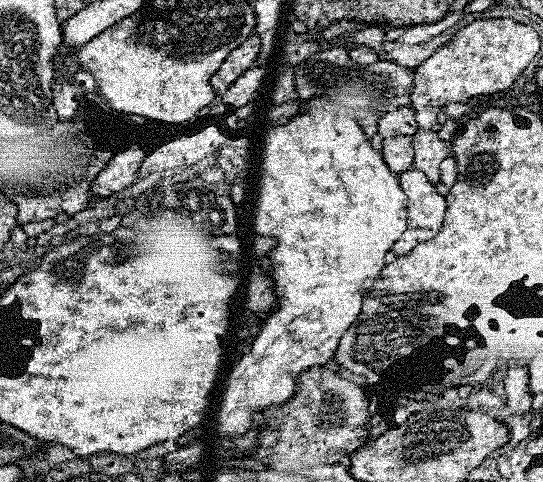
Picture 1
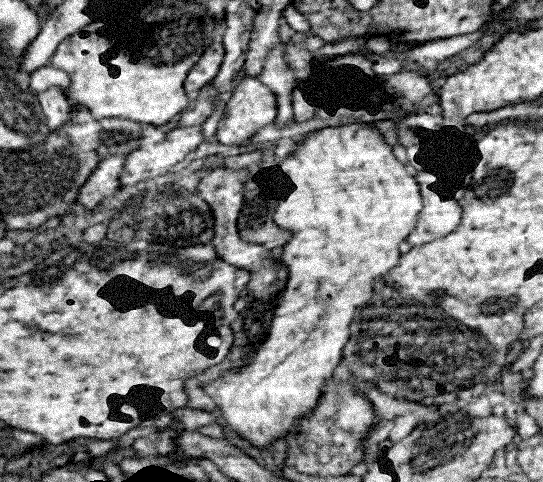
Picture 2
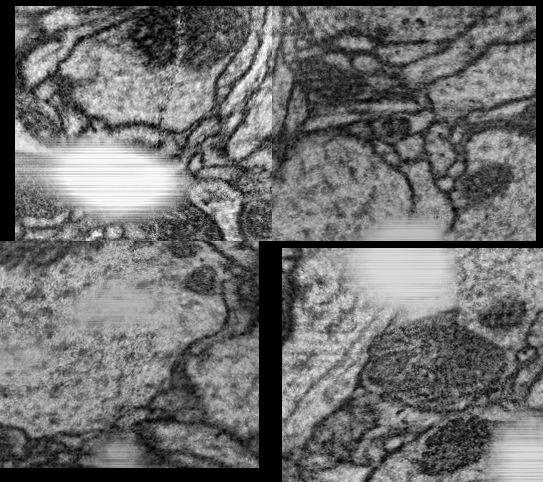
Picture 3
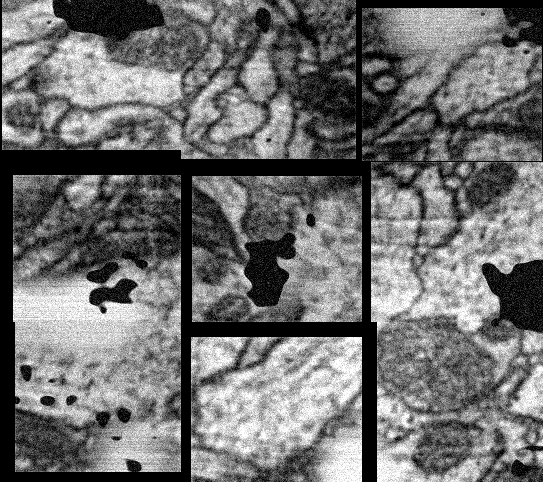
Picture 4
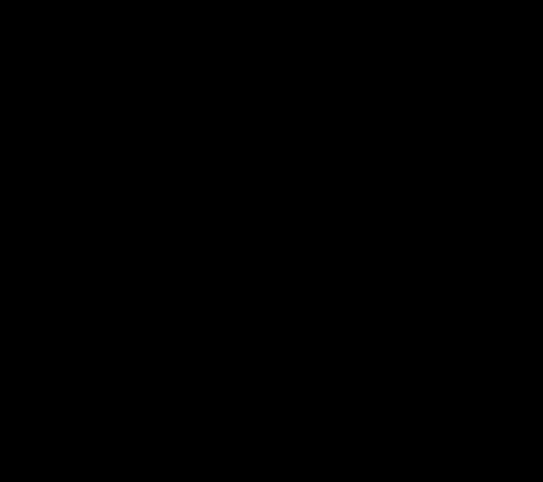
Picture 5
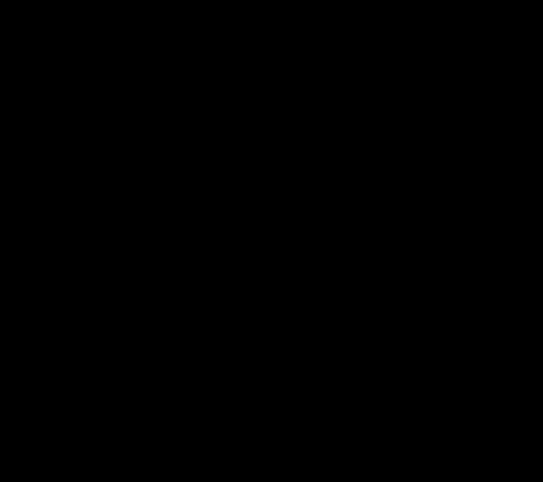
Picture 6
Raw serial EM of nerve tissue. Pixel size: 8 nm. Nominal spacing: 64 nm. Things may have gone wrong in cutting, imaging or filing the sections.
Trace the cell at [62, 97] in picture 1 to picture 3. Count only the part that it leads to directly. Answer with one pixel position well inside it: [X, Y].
[75, 122]

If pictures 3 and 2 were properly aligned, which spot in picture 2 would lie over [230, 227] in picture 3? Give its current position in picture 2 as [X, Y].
[229, 219]

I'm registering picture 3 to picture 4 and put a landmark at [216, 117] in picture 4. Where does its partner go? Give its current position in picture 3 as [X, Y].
[237, 128]

